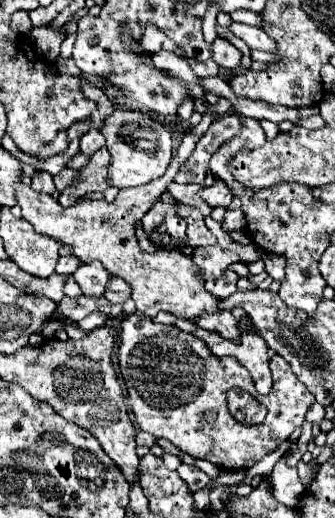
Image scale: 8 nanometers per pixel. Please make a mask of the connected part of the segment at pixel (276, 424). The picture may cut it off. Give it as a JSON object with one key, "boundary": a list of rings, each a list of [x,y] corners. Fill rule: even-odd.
{"boundary":[[[129,314],[123,318],[121,332],[117,336],[117,346],[119,346],[117,350],[119,372],[127,386],[127,398],[129,398],[137,428],[151,432],[155,438],[167,438],[179,450],[191,454],[193,458],[209,460],[221,470],[247,470],[255,462],[259,462],[265,454],[277,450],[291,436],[291,432],[303,424],[305,412],[315,402],[307,386],[301,384],[297,376],[293,374],[289,362],[285,362],[278,354],[270,359],[269,365],[273,372],[273,392],[265,396],[257,395],[249,372],[235,358],[229,358],[229,356],[215,358],[211,350],[205,346],[205,342],[201,342],[195,334],[183,332],[177,326],[155,324],[151,318],[141,314]],[[231,388],[247,390],[251,396],[257,396],[257,399],[268,409],[266,418],[269,418],[269,424],[245,426],[237,422],[227,408],[227,390]]]}

